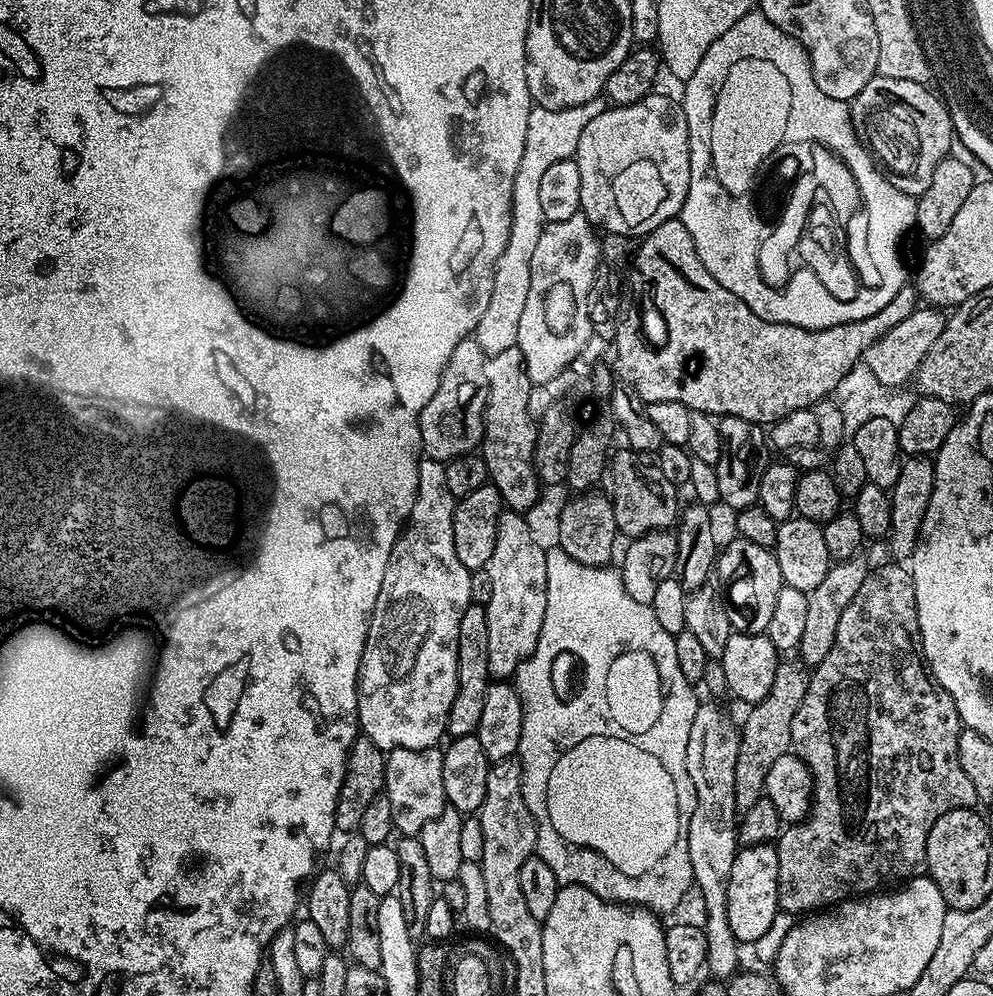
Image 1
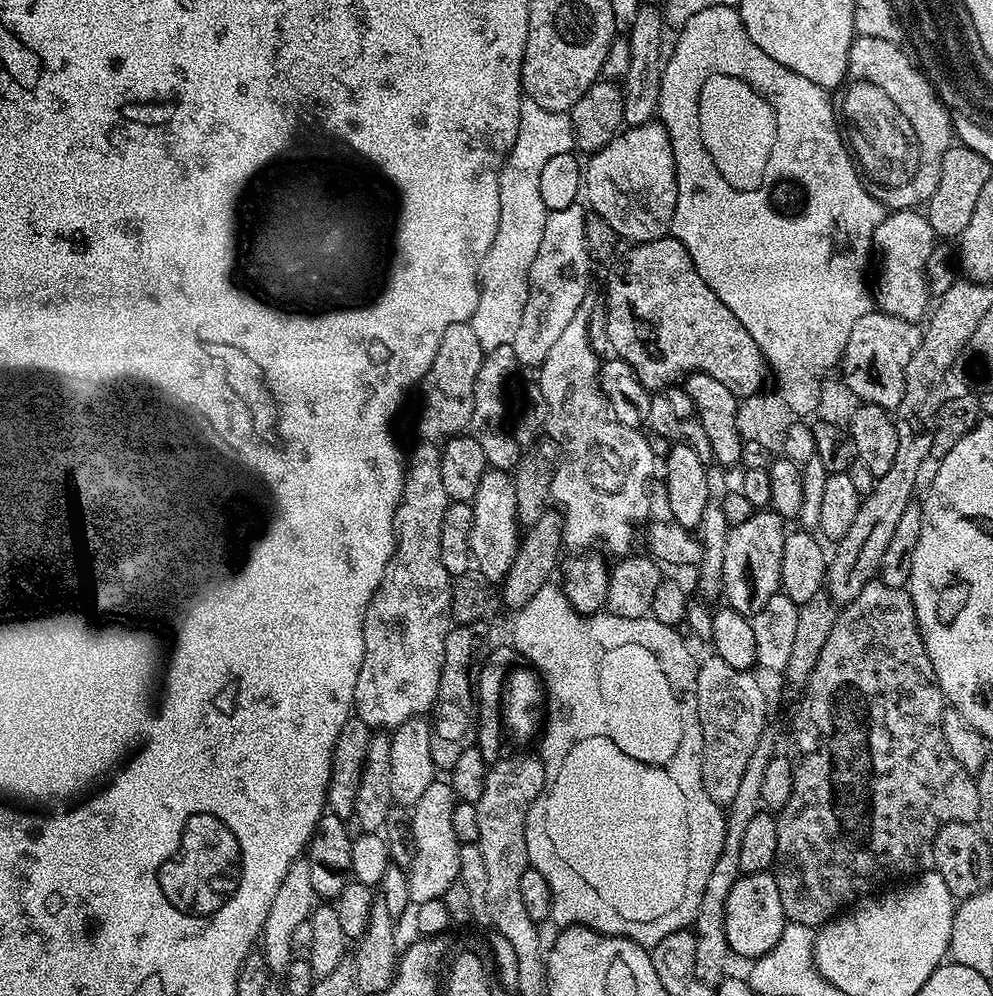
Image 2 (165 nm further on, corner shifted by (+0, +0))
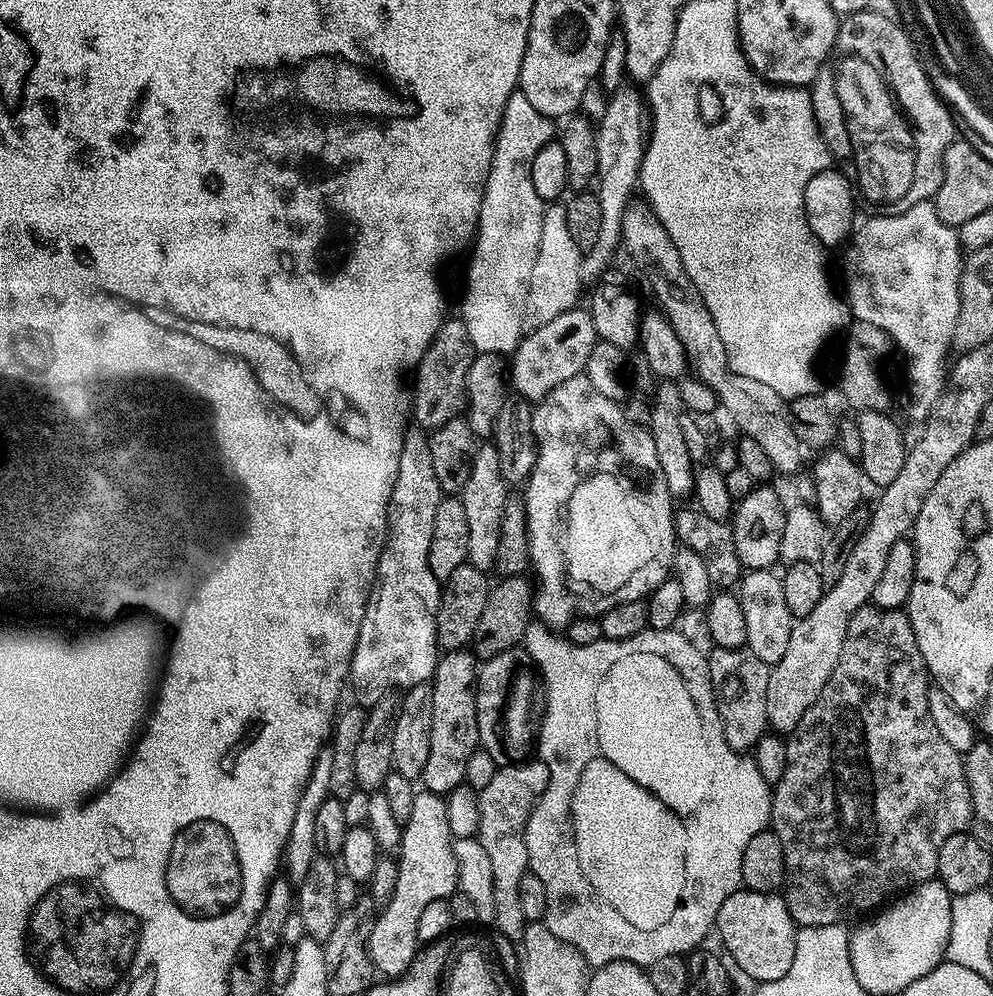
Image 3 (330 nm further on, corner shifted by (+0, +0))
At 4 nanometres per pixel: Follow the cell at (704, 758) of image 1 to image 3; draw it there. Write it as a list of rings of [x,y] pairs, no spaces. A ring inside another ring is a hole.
[[[715,647],[706,656],[708,681],[716,696],[716,709],[722,722],[722,734],[736,752],[747,753],[755,748],[768,728],[766,718],[766,682],[770,682],[770,666],[762,658],[754,658],[747,647]]]

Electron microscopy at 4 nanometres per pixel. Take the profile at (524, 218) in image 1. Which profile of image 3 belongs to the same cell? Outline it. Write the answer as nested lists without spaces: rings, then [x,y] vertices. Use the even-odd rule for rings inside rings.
[[[515,91],[506,102],[500,127],[496,129],[496,145],[490,162],[490,174],[484,187],[484,201],[476,223],[472,257],[468,260],[468,285],[460,304],[459,319],[470,334],[470,342],[477,353],[489,352],[507,357],[526,335],[528,294],[532,271],[542,242],[542,222],[546,202],[534,191],[530,166],[534,154],[554,138],[553,117],[542,114],[526,98]]]

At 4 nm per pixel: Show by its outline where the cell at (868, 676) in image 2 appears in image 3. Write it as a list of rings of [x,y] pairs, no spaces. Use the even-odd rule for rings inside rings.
[[[875,606],[859,608],[850,618],[850,626],[846,626],[846,642],[842,642],[842,654],[838,654],[834,674],[830,674],[830,682],[822,686],[822,694],[818,694],[814,706],[810,706],[810,710],[802,714],[802,722],[798,722],[796,729],[787,737],[786,771],[772,788],[770,828],[776,833],[778,842],[782,842],[784,855],[782,895],[784,901],[788,903],[793,920],[801,929],[814,930],[818,926],[844,924],[855,916],[863,917],[879,909],[885,902],[915,888],[917,884],[933,879],[936,876],[938,850],[942,850],[942,842],[946,842],[946,838],[954,834],[965,831],[973,823],[972,795],[964,773],[964,757],[961,752],[952,749],[935,728],[928,705],[929,687],[928,669],[924,666],[924,659],[918,650],[918,642],[914,638],[914,630],[907,615],[900,610]]]

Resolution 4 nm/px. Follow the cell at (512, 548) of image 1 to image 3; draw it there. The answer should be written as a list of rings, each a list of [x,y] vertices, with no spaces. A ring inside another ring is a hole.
[[[484,442],[474,454],[474,466],[470,470],[464,491],[459,493],[462,506],[466,506],[466,526],[470,530],[467,563],[488,574],[496,567],[498,558],[498,530],[502,530],[502,510],[510,495],[510,485],[502,478],[502,462],[498,462],[495,443]]]

